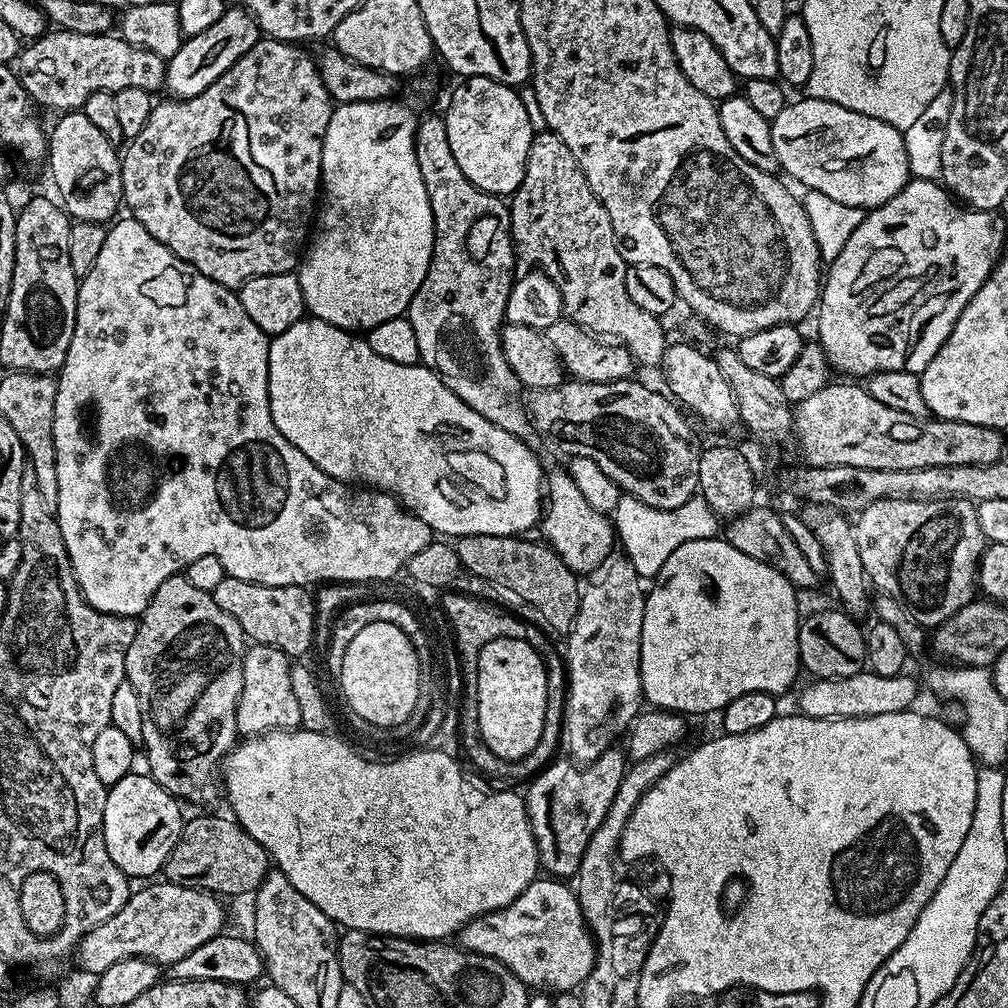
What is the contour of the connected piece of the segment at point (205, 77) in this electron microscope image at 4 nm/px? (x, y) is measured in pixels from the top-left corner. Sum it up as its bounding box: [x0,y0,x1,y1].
[164,7,261,100]

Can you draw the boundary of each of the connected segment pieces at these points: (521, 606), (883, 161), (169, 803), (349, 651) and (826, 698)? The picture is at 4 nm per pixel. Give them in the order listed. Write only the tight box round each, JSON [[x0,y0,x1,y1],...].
[[454,534,582,638],[770,99,908,210],[104,774,186,878],[338,622,419,727],[799,670,919,720]]

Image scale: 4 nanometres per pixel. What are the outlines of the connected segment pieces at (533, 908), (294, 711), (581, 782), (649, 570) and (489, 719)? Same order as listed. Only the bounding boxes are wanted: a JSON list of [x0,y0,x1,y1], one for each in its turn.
[[458,878,596,993],[236,644,302,738],[526,747,626,878],[610,494,722,578],[474,638,547,760]]

